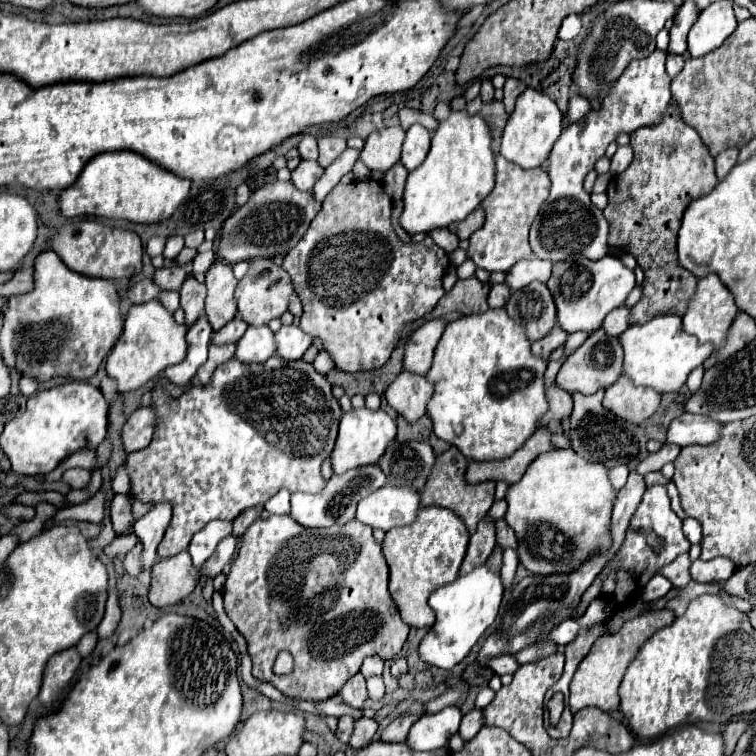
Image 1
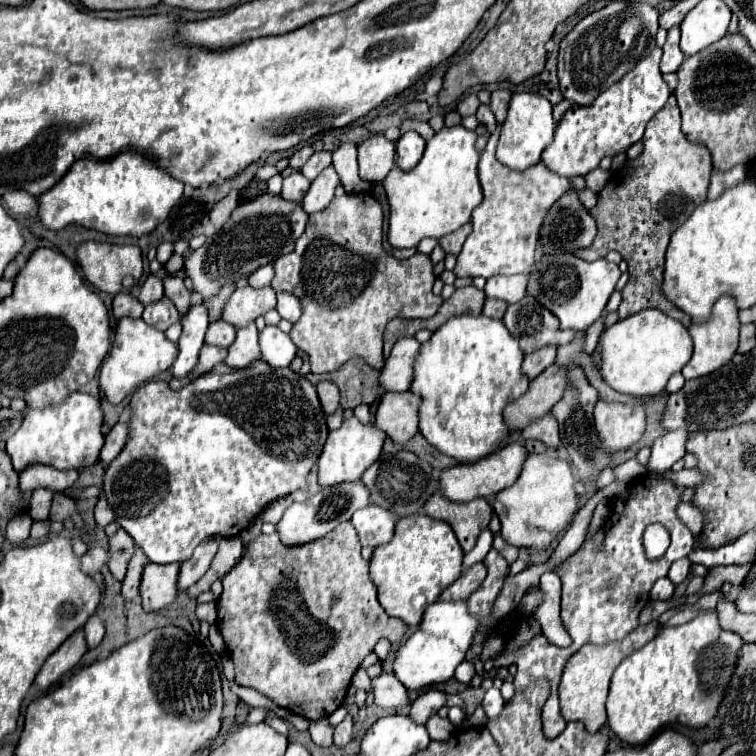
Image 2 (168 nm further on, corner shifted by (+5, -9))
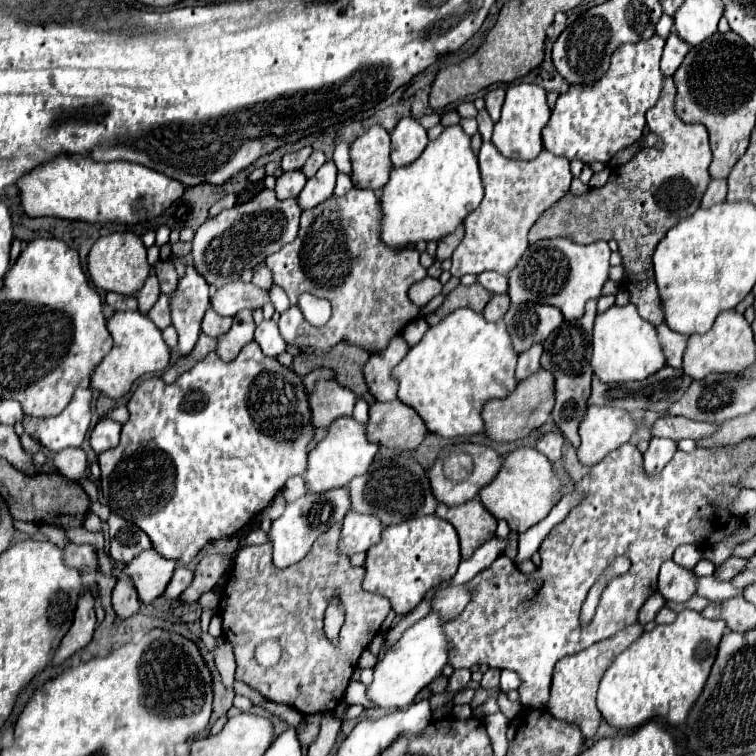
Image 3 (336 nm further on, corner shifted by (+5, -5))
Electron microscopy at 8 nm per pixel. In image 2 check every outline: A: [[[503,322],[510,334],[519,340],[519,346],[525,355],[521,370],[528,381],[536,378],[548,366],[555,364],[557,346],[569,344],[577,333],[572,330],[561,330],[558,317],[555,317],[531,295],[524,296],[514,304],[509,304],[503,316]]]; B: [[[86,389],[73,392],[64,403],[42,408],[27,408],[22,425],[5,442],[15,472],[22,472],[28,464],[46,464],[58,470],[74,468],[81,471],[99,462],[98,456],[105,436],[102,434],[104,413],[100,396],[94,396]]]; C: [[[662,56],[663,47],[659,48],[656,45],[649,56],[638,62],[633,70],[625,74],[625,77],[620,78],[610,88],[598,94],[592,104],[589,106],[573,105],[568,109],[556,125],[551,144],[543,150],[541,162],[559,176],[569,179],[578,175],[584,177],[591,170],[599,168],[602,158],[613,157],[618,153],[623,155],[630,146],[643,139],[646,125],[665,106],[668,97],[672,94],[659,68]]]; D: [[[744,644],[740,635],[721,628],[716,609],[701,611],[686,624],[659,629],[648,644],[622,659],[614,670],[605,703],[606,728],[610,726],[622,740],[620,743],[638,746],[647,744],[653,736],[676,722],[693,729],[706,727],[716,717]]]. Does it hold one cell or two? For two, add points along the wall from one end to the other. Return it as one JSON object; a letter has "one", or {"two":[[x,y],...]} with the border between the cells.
{"A":{"two":[[556,347],[553,344],[548,344],[524,354]]},"B":"one","C":"one","D":"one"}

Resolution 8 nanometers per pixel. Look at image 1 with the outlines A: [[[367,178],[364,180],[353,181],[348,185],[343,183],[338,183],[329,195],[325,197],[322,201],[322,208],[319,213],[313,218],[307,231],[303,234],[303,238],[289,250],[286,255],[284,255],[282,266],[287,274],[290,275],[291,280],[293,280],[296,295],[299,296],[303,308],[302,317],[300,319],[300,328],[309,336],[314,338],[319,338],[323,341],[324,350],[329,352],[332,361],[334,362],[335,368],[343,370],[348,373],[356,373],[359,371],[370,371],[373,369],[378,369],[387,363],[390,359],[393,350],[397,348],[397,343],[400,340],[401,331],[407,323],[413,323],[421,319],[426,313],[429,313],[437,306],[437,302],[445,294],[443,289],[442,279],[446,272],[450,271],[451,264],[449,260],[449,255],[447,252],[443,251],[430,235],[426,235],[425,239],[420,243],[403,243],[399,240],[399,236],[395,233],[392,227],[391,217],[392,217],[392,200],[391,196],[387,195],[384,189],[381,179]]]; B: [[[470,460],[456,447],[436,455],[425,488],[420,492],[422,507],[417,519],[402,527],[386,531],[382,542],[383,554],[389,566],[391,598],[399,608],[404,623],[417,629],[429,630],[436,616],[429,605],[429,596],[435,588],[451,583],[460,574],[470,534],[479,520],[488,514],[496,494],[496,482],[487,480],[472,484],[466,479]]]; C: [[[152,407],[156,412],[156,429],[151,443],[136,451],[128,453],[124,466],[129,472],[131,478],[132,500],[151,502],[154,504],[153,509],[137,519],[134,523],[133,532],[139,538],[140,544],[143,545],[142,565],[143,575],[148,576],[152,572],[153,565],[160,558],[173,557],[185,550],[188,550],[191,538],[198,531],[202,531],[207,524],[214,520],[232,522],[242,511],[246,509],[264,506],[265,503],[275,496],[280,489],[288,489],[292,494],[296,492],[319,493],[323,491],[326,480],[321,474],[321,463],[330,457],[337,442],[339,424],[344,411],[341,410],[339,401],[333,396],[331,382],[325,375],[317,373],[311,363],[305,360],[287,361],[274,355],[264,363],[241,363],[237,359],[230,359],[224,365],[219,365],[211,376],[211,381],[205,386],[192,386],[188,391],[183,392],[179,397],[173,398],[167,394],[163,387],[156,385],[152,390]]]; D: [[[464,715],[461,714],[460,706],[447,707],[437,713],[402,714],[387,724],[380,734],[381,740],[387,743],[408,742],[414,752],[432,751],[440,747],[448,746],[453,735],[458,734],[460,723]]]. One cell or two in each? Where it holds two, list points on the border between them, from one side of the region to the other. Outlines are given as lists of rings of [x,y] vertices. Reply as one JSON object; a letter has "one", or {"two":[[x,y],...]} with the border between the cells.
{"A":"one","B":{"two":[[422,506],[436,505],[450,509],[464,523],[469,534]]},"C":{"two":[[154,504],[162,500],[167,500],[171,504],[170,521],[156,549],[160,557]]},"D":{"two":[[419,715],[410,726],[406,734],[406,741]]}}

